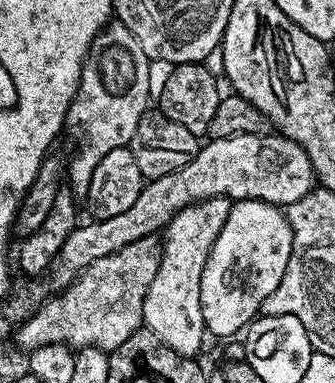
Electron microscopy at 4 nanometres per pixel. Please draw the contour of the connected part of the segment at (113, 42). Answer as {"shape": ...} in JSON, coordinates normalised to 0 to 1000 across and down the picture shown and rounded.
{"shape":[[[328,55],[325,65],[304,76],[242,180],[242,206],[230,245],[218,269],[206,274],[206,290],[194,305],[200,339],[230,358],[230,394],[203,415],[200,486],[221,517],[233,522],[263,520],[272,491],[272,460],[284,460],[284,439],[296,439],[296,418],[319,407],[358,381],[382,384],[403,355],[403,334],[415,334],[415,313],[427,313],[433,290],[448,285],[451,264],[442,240],[442,178],[451,154],[415,125],[415,104],[391,94],[391,84],[364,57]]]}

